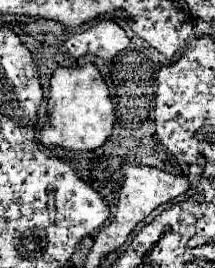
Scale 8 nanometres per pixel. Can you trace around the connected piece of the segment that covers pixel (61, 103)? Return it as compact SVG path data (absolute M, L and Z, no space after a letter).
M85 64L81 68L59 68L51 78L49 92L49 126L41 132L43 146L91 152L107 142L115 124L115 108L109 88L93 64Z

